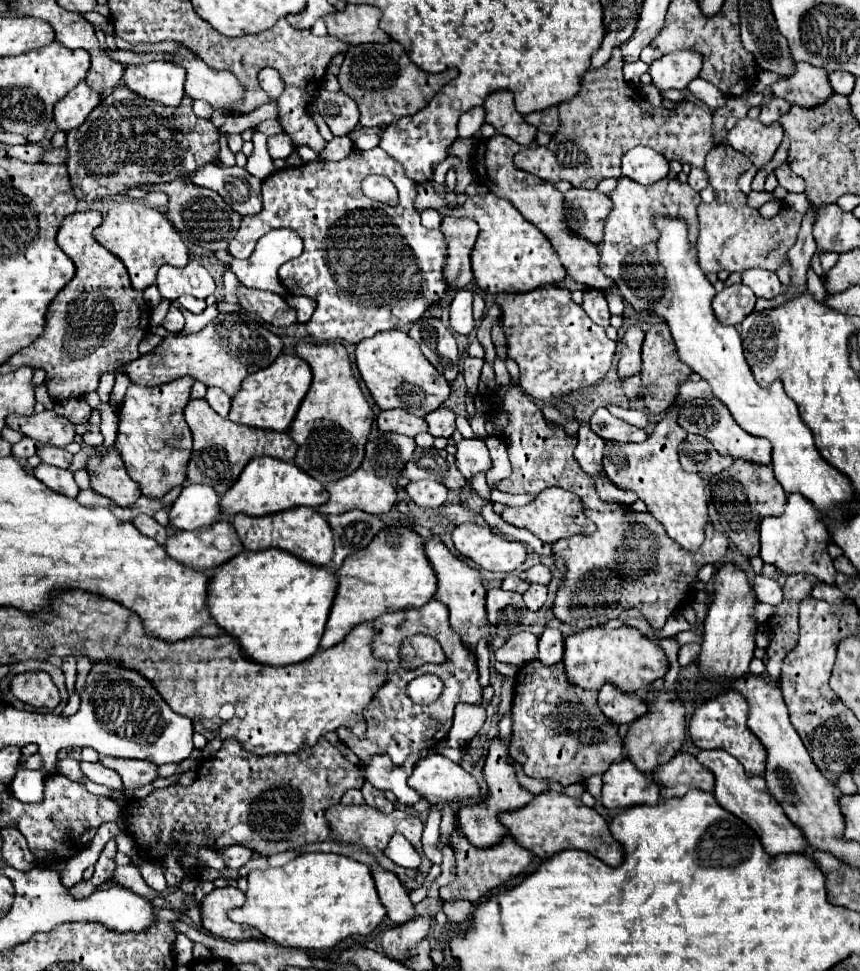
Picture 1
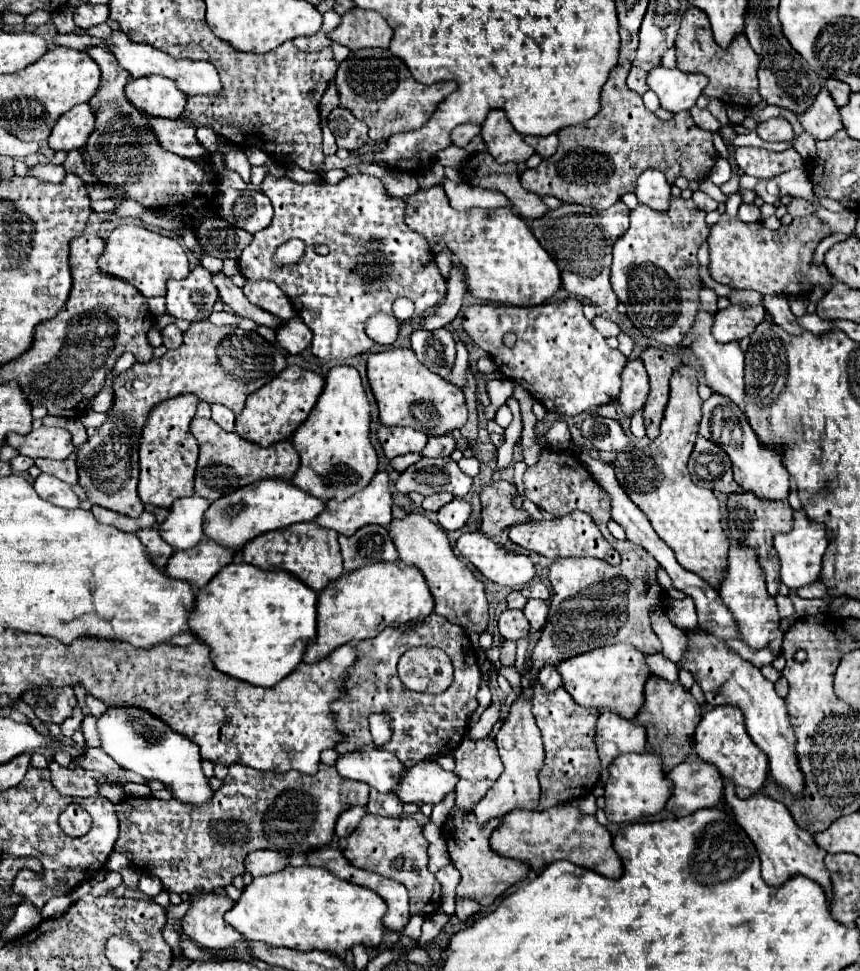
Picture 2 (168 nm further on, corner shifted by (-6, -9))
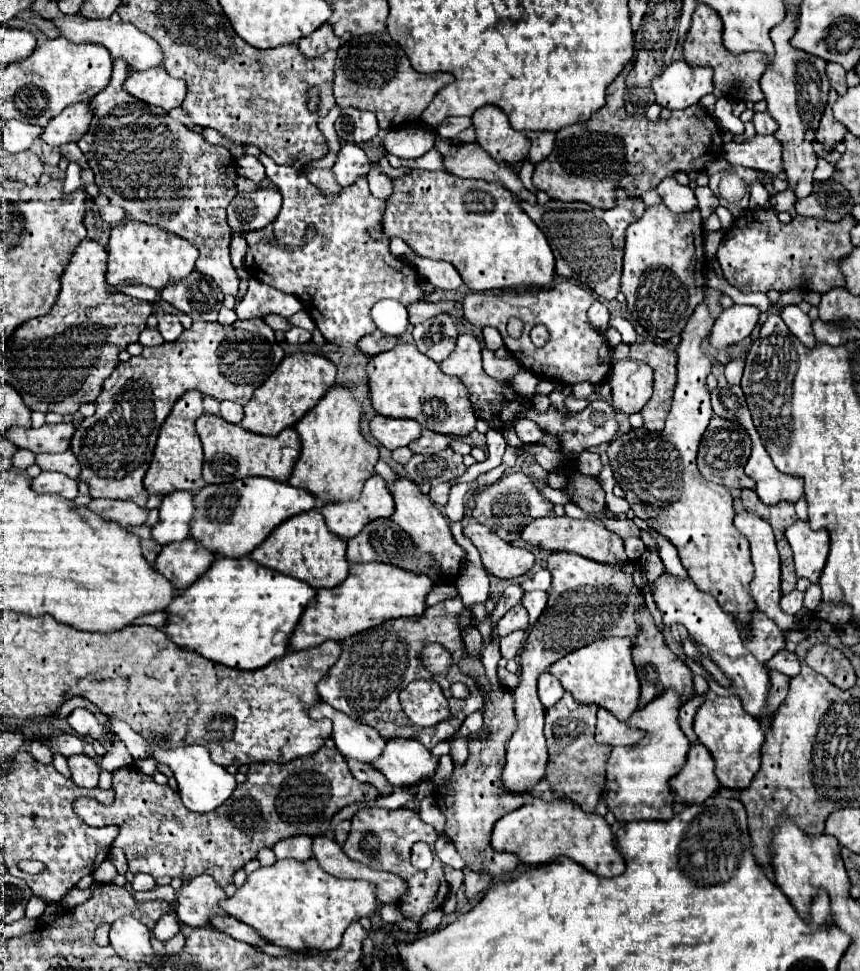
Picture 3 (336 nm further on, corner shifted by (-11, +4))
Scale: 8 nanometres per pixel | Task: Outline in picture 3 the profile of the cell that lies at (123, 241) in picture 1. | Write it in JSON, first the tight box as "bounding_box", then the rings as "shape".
{"bounding_box":[107,221,197,289],"shape":[[[123,221],[111,229],[109,245],[109,265],[107,265],[107,283],[123,285],[123,283],[141,283],[153,289],[163,289],[171,281],[179,281],[187,277],[195,269],[197,249],[191,241],[177,237],[157,225],[141,223],[141,221]]]}

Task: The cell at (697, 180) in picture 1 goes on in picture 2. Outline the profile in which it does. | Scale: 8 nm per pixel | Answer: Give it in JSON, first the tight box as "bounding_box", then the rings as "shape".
{"bounding_box":[692,190,718,212],"shape":[[[700,190],[694,192],[692,200],[694,200],[694,204],[696,204],[702,212],[712,212],[712,210],[718,208],[718,202],[714,202],[708,194],[704,194],[704,192],[700,192]]]}

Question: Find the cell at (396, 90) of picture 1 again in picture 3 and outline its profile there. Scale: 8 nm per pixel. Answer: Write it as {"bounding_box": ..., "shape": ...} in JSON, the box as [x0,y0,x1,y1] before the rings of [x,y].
{"bounding_box":[333,33,453,129],"shape":[[[375,33],[375,35],[351,37],[337,51],[335,87],[333,87],[337,105],[373,111],[377,115],[381,129],[395,129],[407,123],[415,123],[419,115],[429,107],[437,91],[449,83],[453,83],[451,73],[423,75],[415,71],[401,45],[395,43],[389,35],[377,37]]]}

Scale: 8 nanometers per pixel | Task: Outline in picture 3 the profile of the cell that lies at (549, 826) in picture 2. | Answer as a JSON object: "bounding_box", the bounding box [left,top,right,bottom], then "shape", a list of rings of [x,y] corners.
{"bounding_box":[491,797,625,877],"shape":[[[533,797],[517,811],[501,817],[501,821],[497,821],[493,827],[491,847],[519,855],[525,865],[539,865],[565,855],[601,877],[615,877],[625,871],[625,859],[615,845],[615,835],[605,817],[597,813],[585,813],[579,805],[567,799],[555,799],[547,803]]]}

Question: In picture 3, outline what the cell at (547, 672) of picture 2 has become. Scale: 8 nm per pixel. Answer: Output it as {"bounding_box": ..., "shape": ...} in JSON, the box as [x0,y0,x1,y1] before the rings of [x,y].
{"bounding_box":[539,671,565,707],"shape":[[[549,671],[541,673],[539,677],[539,699],[543,703],[543,707],[551,707],[559,701],[559,697],[563,697],[565,689],[563,685],[557,681],[555,675],[551,675]]]}

